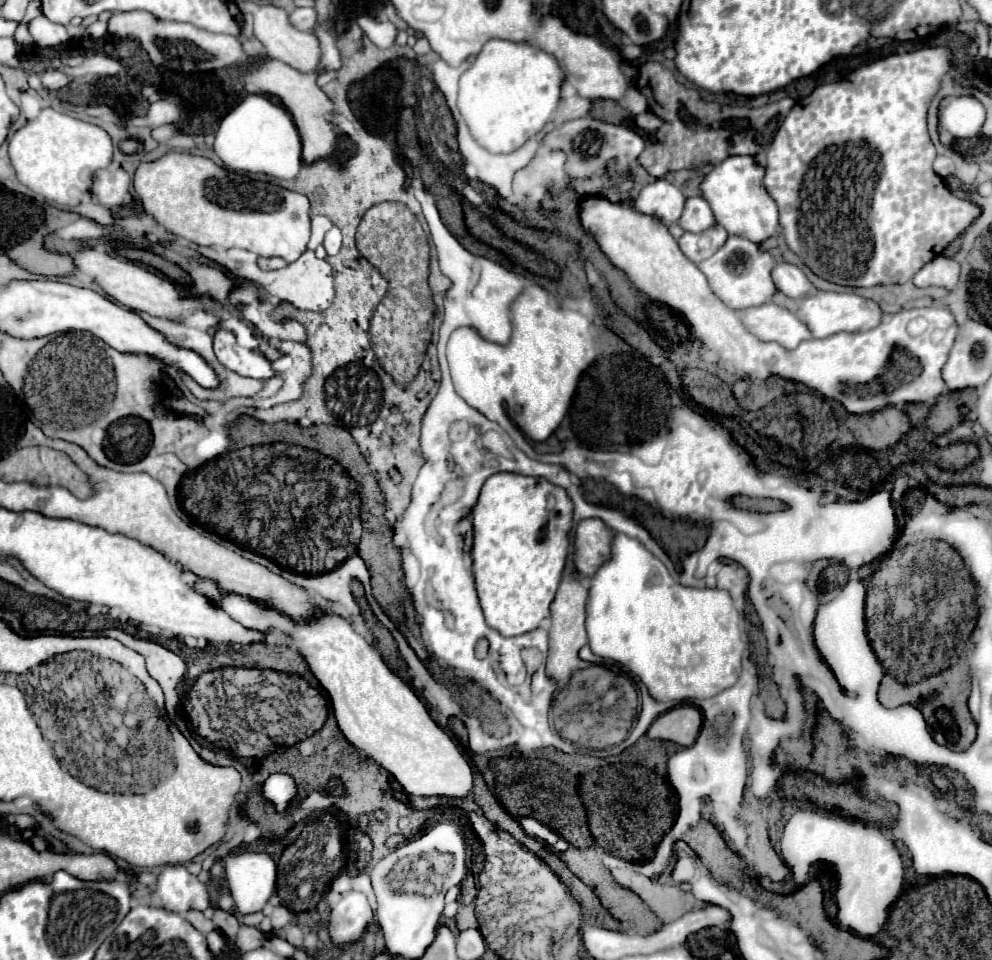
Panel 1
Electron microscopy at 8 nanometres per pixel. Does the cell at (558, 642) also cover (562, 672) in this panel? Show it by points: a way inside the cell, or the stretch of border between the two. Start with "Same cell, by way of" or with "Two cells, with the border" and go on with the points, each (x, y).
Same cell, by way of (563, 657)

